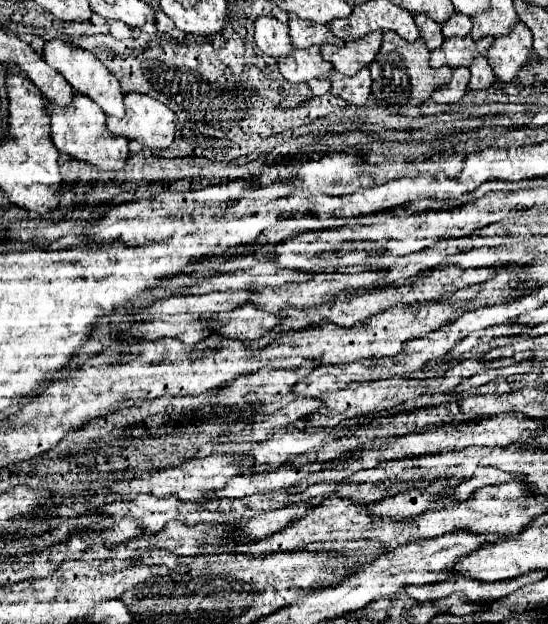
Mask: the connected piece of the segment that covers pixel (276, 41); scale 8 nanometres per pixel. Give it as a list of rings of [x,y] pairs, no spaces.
[[[259,16],[255,20],[255,44],[273,58],[291,56],[293,52],[287,24],[269,16]]]

